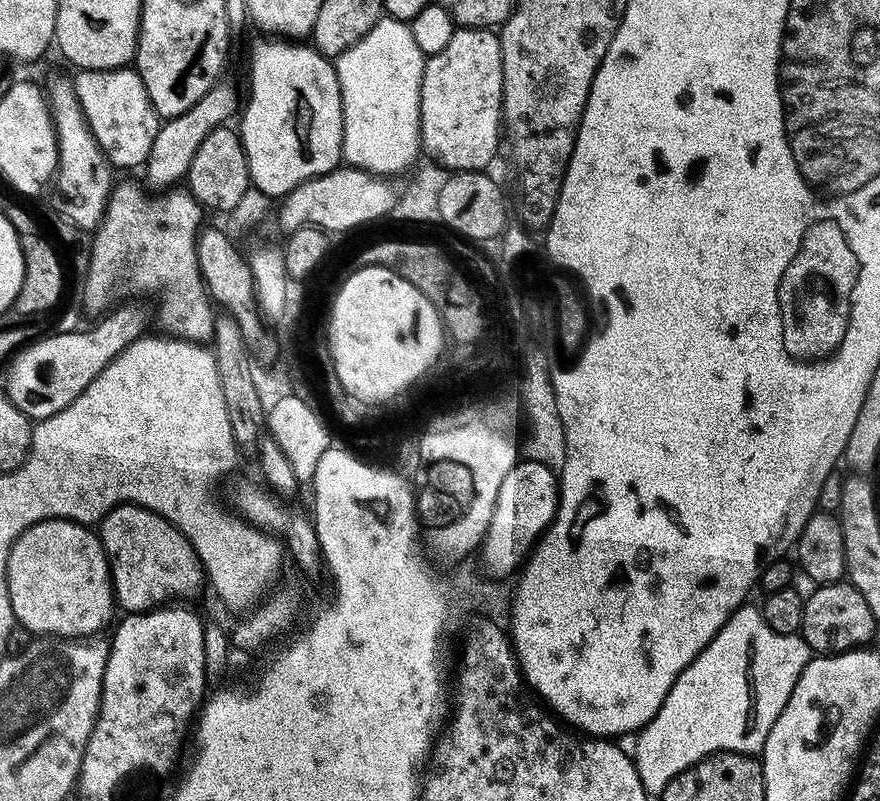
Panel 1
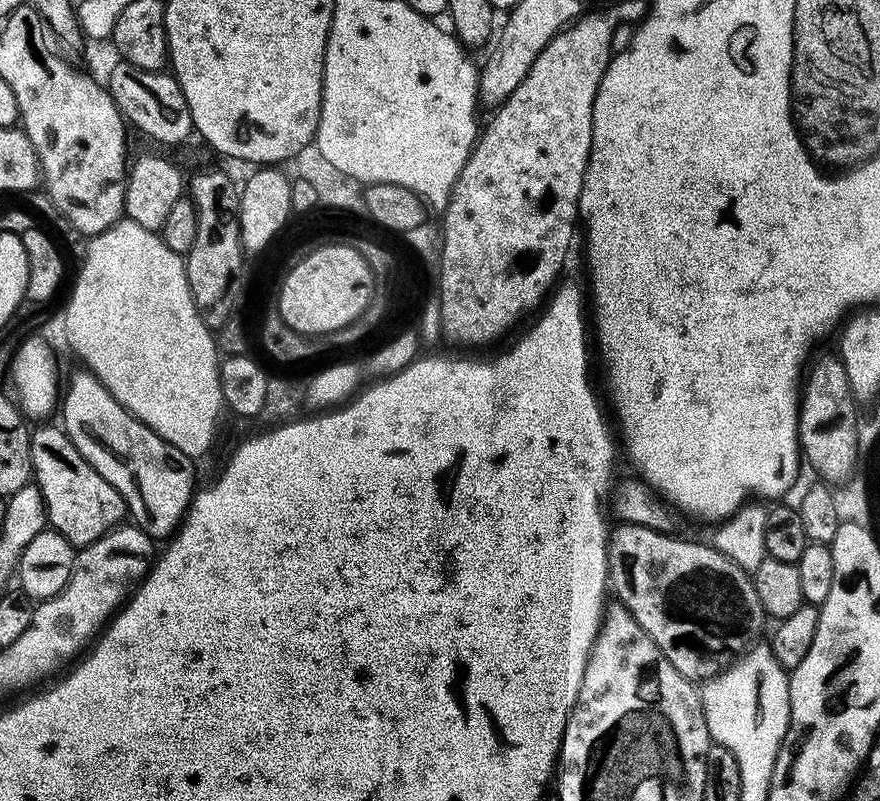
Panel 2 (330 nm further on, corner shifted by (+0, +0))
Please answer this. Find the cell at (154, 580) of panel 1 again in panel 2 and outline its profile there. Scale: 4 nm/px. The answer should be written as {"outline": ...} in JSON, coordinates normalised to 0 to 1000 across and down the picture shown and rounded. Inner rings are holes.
{"outline":[[[50,527],[35,536],[34,572],[36,573],[36,592],[39,603],[45,609],[53,639],[53,653],[63,663],[68,664],[82,678],[83,684],[90,687],[116,672],[125,660],[132,658],[142,648],[143,635],[139,617],[116,597],[89,567],[89,562],[80,552],[72,533]]]}

